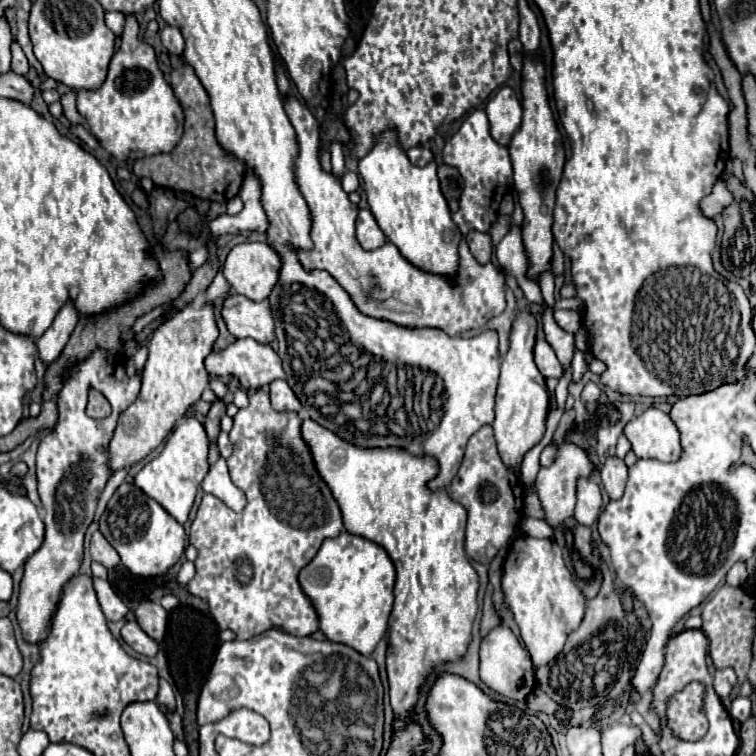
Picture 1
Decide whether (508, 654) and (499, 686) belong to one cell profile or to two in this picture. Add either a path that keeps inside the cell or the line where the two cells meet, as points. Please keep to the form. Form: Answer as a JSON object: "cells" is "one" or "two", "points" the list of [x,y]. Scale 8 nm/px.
{"cells":"one","points":[[499,670]]}

